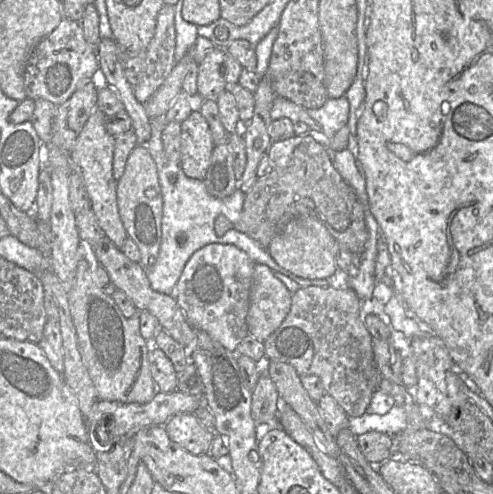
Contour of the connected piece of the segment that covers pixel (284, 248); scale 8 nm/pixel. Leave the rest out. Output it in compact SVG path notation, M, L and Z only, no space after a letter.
M298 216L289 221L272 238L267 251L279 266L301 278L326 279L337 272L338 242L317 216Z

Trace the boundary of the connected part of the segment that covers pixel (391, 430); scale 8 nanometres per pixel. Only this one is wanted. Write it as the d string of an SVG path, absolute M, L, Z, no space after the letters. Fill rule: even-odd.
M397 404L384 415L366 413L361 417L349 417L349 428L356 436L368 431L394 436L408 427L406 412Z

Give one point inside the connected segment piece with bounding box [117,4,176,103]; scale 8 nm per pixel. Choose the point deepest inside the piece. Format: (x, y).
(146, 71)

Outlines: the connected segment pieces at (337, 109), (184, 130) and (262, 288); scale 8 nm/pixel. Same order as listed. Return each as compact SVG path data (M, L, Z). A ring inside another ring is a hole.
M346 95L328 99L318 109L307 109L310 117L317 121L323 129L323 133L332 139L337 131L347 125L349 119L350 105Z
M194 109L181 123L181 168L187 177L204 181L214 147L207 120Z
M255 264L247 315L249 334L264 342L287 317L292 302L288 288L264 264Z

